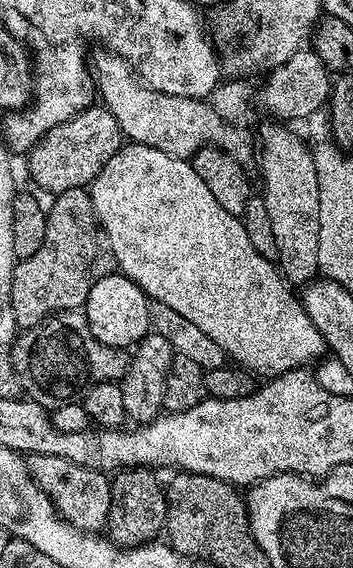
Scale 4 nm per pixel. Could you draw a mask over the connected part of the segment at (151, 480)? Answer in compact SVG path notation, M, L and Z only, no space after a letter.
M124 467L122 469L116 470L114 474L110 476L111 481L111 511L107 514L107 526L105 528L106 534L109 536L111 542L115 543L119 547L144 547L147 543L156 542L164 534L167 525L167 492L165 490L164 484L159 483L159 479L154 470L149 467Z

